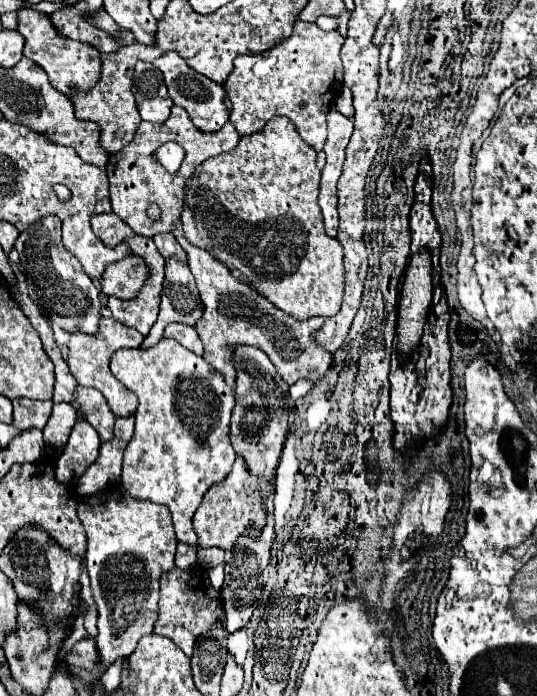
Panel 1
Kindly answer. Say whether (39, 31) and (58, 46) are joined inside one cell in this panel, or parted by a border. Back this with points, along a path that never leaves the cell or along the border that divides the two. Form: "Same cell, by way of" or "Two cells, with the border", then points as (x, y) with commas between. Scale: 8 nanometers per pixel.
Same cell, by way of (55, 42)

